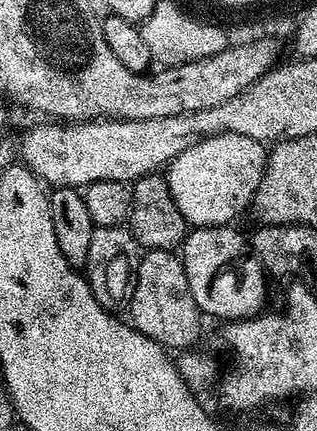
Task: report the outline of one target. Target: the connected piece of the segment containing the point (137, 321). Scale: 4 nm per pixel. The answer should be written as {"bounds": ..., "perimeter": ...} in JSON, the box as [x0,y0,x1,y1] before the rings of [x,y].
{"bounds":[130,250,202,349],"perimeter":[[[145,250],[134,267],[131,297],[130,323],[137,331],[161,343],[166,349],[188,349],[195,344],[192,342],[200,335],[202,312],[194,301],[194,293],[190,293],[184,260],[179,254]]]}

